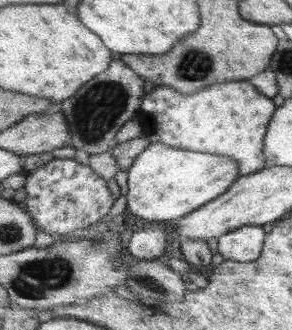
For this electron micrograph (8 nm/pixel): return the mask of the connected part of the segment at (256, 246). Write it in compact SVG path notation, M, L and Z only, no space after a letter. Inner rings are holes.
M247 224L218 238L218 252L225 260L254 263L262 255L266 236L261 226Z

